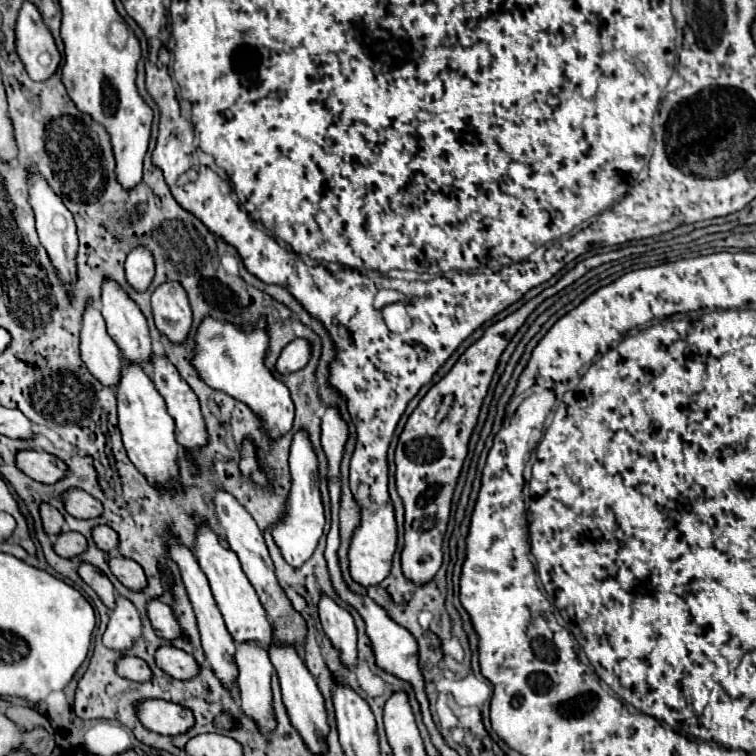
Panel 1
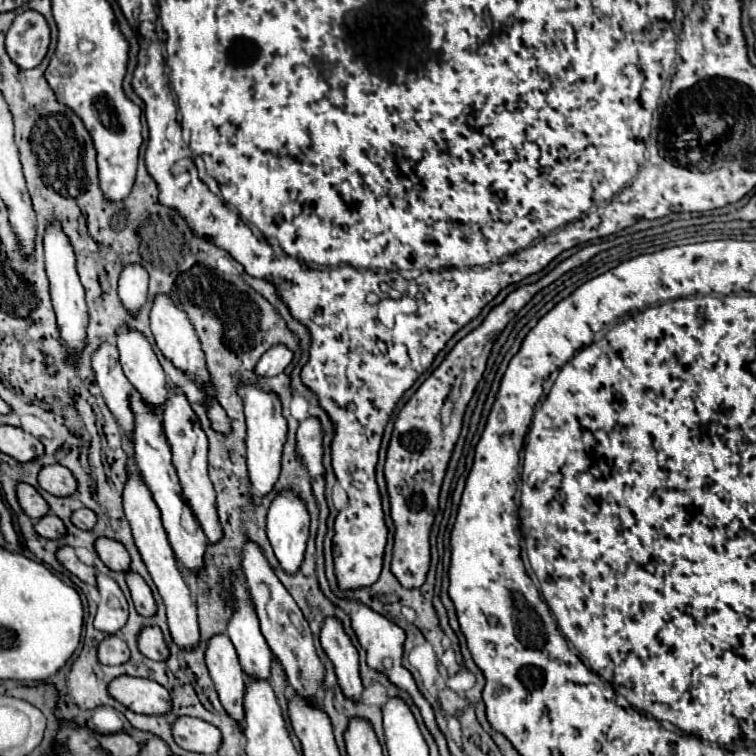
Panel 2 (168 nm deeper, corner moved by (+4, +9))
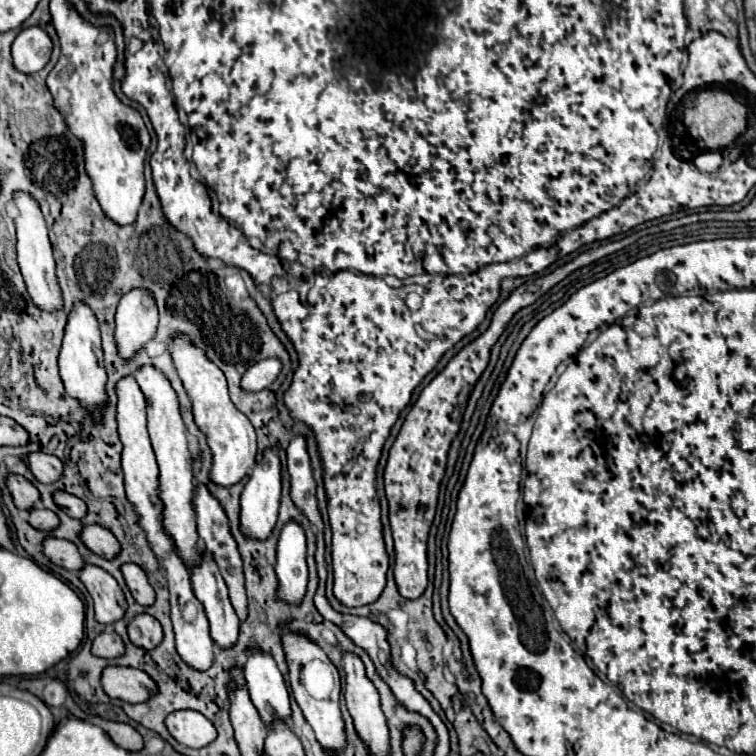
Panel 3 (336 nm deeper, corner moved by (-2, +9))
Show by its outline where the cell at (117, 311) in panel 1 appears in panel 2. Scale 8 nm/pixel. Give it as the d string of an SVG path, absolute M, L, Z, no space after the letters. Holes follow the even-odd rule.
M121 329L117 333L117 349L125 377L149 407L161 411L169 397L169 383L149 341L133 329Z

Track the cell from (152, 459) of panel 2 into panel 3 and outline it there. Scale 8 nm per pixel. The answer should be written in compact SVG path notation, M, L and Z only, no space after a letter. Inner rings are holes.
M203 551L199 569L189 569L189 575L193 593L205 607L213 641L219 647L231 647L237 641L239 617L235 609L231 609L227 585L223 577L219 577L219 567L211 561L211 553Z

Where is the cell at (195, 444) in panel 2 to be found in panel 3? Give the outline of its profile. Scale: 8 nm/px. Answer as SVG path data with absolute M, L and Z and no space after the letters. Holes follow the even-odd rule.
M197 485L195 487L195 497L193 497L193 505L195 505L195 513L197 513L197 533L205 545L205 549L209 553L213 553L215 563L219 565L219 571L229 587L229 599L231 605L235 609L235 613L245 619L247 617L247 595L245 595L245 585L243 585L243 569L241 569L241 555L237 551L235 539L231 537L231 529L229 529L229 521L227 515L223 511L223 507L219 505L219 501L209 493L209 489L205 485Z

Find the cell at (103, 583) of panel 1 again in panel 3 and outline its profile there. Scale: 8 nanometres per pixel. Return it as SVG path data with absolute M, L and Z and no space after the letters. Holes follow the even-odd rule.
M47 537L43 541L43 553L59 567L65 567L67 571L79 571L83 569L83 559L81 553L77 549L75 543L71 541L63 541L63 539L55 539L55 537Z

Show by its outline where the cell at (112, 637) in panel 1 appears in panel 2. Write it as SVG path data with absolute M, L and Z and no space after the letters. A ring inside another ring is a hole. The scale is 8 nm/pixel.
M97 573L97 591L101 595L101 601L97 605L97 615L95 615L93 625L95 625L95 629L99 629L103 633L113 635L127 621L125 595L121 593L119 585L103 573Z

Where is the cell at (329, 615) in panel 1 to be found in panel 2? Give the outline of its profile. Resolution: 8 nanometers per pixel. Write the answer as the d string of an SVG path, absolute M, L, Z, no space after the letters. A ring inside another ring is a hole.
M327 617L321 629L321 647L335 665L337 683L343 695L351 701L361 701L363 683L359 677L359 655L343 625L335 617Z

